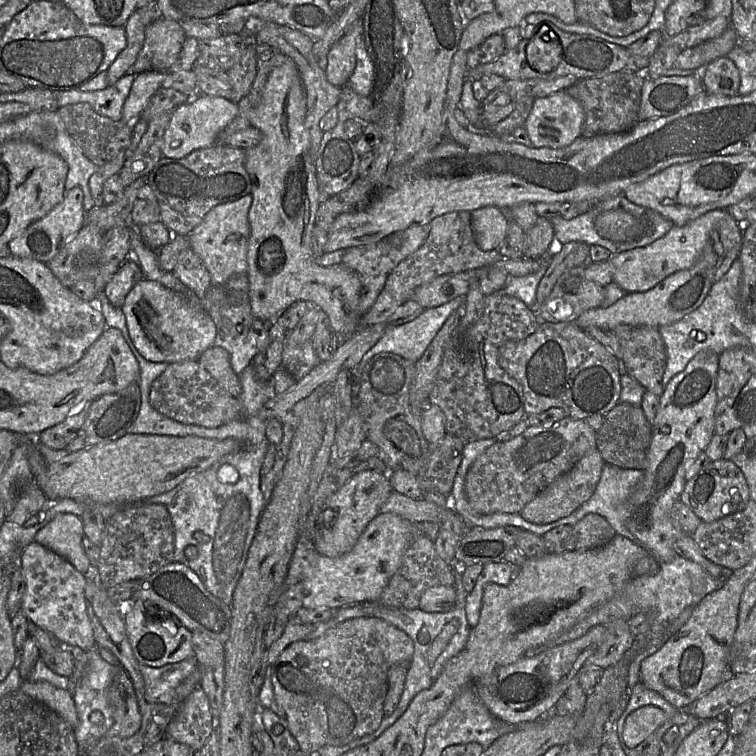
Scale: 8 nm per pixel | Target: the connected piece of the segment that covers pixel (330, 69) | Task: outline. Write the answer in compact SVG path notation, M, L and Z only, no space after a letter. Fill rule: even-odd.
M361 18L356 20L346 34L337 41L327 53L325 74L328 82L337 87L343 87L349 81L356 66L356 42L363 36Z

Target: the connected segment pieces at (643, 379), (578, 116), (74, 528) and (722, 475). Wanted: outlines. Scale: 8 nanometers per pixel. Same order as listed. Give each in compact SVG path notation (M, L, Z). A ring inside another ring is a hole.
M620 325L612 331L620 342L627 374L646 391L660 398L665 389L662 379L667 356L659 330L646 326Z
M567 90L535 98L524 128L534 148L563 148L581 136L585 112Z
M71 513L58 514L35 536L34 542L52 550L85 574L89 560L83 547L83 522Z
M724 458L711 461L696 476L686 481L679 500L706 523L742 511L751 500L750 491L741 469Z

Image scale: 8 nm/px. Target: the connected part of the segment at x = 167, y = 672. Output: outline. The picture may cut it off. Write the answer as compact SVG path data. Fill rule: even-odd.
M194 656L181 662L171 664L173 665L165 666L160 669L151 669L155 668L151 666L147 666L148 668L140 668L145 683L145 699L147 702L171 704L173 702L174 691L198 667Z

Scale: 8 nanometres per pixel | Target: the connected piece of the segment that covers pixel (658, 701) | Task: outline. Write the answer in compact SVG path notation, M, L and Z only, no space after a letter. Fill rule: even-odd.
M638 681L629 692L629 701L626 710L615 722L615 731L618 739L623 739L622 731L626 718L637 708L645 705L653 705L663 708L668 712L676 712L677 709L658 692L647 688L641 681Z

